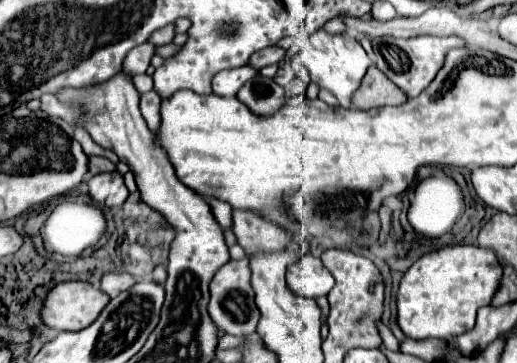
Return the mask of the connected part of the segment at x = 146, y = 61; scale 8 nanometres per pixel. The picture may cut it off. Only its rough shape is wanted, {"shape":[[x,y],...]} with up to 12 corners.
{"shape":[[152,42],[130,50],[122,64],[128,76],[144,74],[156,54]]}

